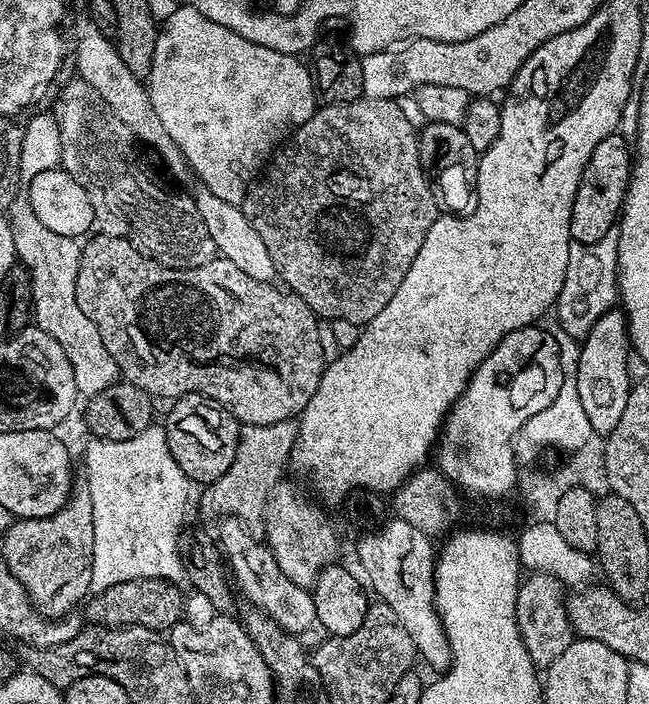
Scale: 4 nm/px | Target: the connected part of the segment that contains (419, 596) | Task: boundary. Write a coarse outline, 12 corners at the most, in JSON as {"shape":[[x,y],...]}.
{"shape":[[389,519],[356,552],[421,661],[444,670],[433,541]]}

